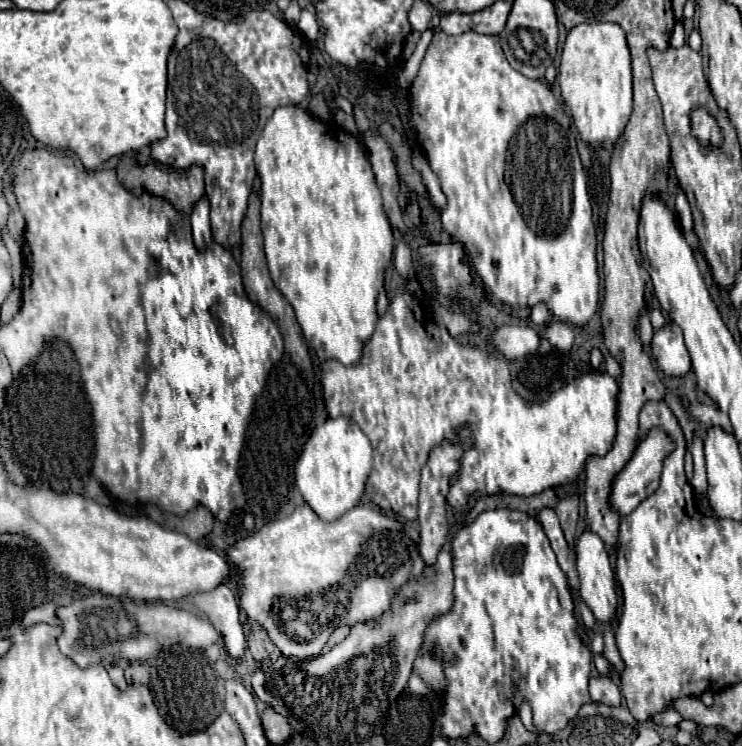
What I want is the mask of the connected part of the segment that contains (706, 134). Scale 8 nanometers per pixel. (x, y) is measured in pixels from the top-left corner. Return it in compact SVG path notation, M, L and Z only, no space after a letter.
M704 105L694 107L694 111L690 113L690 129L700 145L722 147L722 129Z

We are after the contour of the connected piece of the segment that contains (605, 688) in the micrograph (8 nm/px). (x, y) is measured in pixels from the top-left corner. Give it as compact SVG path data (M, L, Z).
M604 675L590 679L590 697L592 697L592 701L606 703L606 705L620 705L622 703L622 695L620 695L618 685L610 677L604 677Z

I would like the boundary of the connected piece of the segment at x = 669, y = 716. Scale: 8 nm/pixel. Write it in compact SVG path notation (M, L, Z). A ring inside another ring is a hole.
M666 709L664 713L652 717L652 721L654 721L656 725L664 725L664 727L678 727L678 723L684 721L684 717L682 717L676 709Z

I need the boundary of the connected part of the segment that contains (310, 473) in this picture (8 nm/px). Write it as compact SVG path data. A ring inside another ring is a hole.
M348 417L326 419L314 427L296 461L296 485L304 501L322 521L340 519L346 511L358 505L366 477L372 471L372 447L362 429Z

